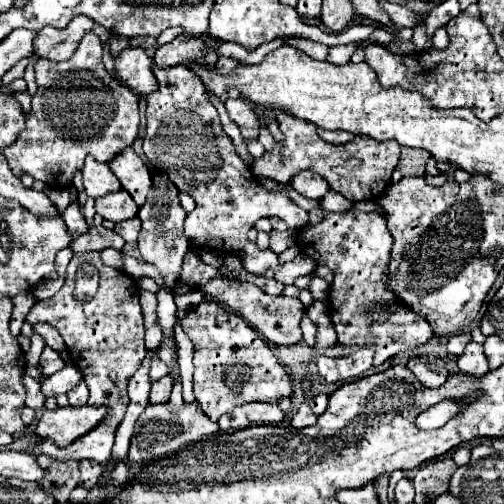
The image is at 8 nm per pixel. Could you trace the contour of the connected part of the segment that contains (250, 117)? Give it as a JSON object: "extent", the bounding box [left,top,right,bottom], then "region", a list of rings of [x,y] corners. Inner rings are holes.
{"extent":[224,98,260,140],"region":[[[228,98],[224,102],[224,106],[226,106],[226,112],[228,112],[230,120],[240,128],[242,136],[246,140],[256,140],[258,128],[260,128],[260,120],[254,114],[252,106],[242,98]]]}

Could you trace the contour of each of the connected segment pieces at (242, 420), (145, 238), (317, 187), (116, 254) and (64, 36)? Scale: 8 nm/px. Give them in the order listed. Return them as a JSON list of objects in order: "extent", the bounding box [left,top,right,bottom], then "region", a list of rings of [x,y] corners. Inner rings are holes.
[{"extent":[218,404,284,432],"region":[[[244,404],[226,412],[218,424],[222,432],[236,432],[246,426],[278,424],[284,420],[284,412],[276,404]]]},{"extent":[138,172,190,284],"region":[[[162,172],[152,174],[152,190],[148,192],[144,208],[138,210],[138,218],[142,220],[142,230],[138,236],[138,248],[142,254],[142,260],[148,264],[154,264],[166,284],[176,284],[176,272],[180,272],[180,264],[184,258],[184,252],[190,250],[188,238],[182,232],[186,210],[182,208],[178,200],[178,188],[170,182],[170,178]]]},{"extent":[290,172,330,200],"region":[[[298,172],[292,176],[290,180],[290,186],[298,192],[298,194],[304,194],[308,198],[314,198],[314,200],[320,200],[324,198],[324,194],[330,190],[328,188],[328,182],[322,178],[322,176],[316,176],[314,172]]]},{"extent":[100,248,122,268],"region":[[[106,248],[100,252],[102,260],[106,266],[114,266],[114,268],[122,268],[122,258],[120,258],[120,250],[114,248]]]},{"extent":[34,16,92,62],"region":[[[78,16],[76,20],[72,20],[72,24],[68,24],[68,28],[44,28],[34,38],[34,56],[48,58],[52,62],[68,60],[78,48],[82,36],[92,30],[92,26],[92,20],[88,20],[86,16]]]}]

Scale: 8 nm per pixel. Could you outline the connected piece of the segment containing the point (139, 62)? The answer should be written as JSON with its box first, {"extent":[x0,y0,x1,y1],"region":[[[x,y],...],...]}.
{"extent":[114,48,156,98],"region":[[[126,48],[114,60],[118,82],[130,88],[136,96],[146,98],[156,92],[156,76],[152,74],[152,58],[146,56],[144,48]]]}

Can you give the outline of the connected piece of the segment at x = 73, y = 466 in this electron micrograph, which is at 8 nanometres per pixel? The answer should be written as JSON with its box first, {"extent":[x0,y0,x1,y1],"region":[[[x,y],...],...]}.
{"extent":[38,456,80,502],"region":[[[38,456],[40,468],[46,470],[46,476],[38,482],[38,486],[52,494],[56,502],[66,502],[70,492],[78,486],[80,472],[76,460],[52,460],[48,456]]]}

